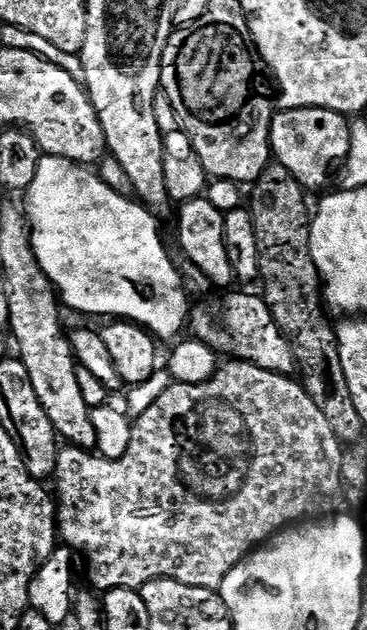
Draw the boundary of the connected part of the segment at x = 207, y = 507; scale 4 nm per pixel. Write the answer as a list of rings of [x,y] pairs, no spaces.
[[[231,359],[223,363],[214,376],[208,378],[208,382],[171,383],[170,388],[164,390],[160,398],[156,398],[154,406],[140,417],[139,424],[142,425],[132,427],[132,442],[128,442],[128,450],[120,458],[109,460],[93,451],[73,446],[62,446],[58,449],[56,470],[52,477],[53,483],[58,483],[58,492],[56,491],[58,535],[65,547],[75,553],[82,552],[95,589],[102,588],[103,593],[110,592],[113,588],[141,590],[153,580],[175,580],[184,582],[184,586],[218,590],[221,589],[224,578],[228,578],[228,570],[235,568],[245,556],[267,543],[277,532],[299,522],[309,521],[311,518],[329,517],[341,509],[338,507],[342,504],[342,492],[344,496],[341,476],[343,441],[336,438],[332,426],[328,426],[328,418],[324,418],[320,406],[312,402],[312,398],[297,379],[272,374],[272,370],[260,370],[260,366],[252,366],[246,360]]]

